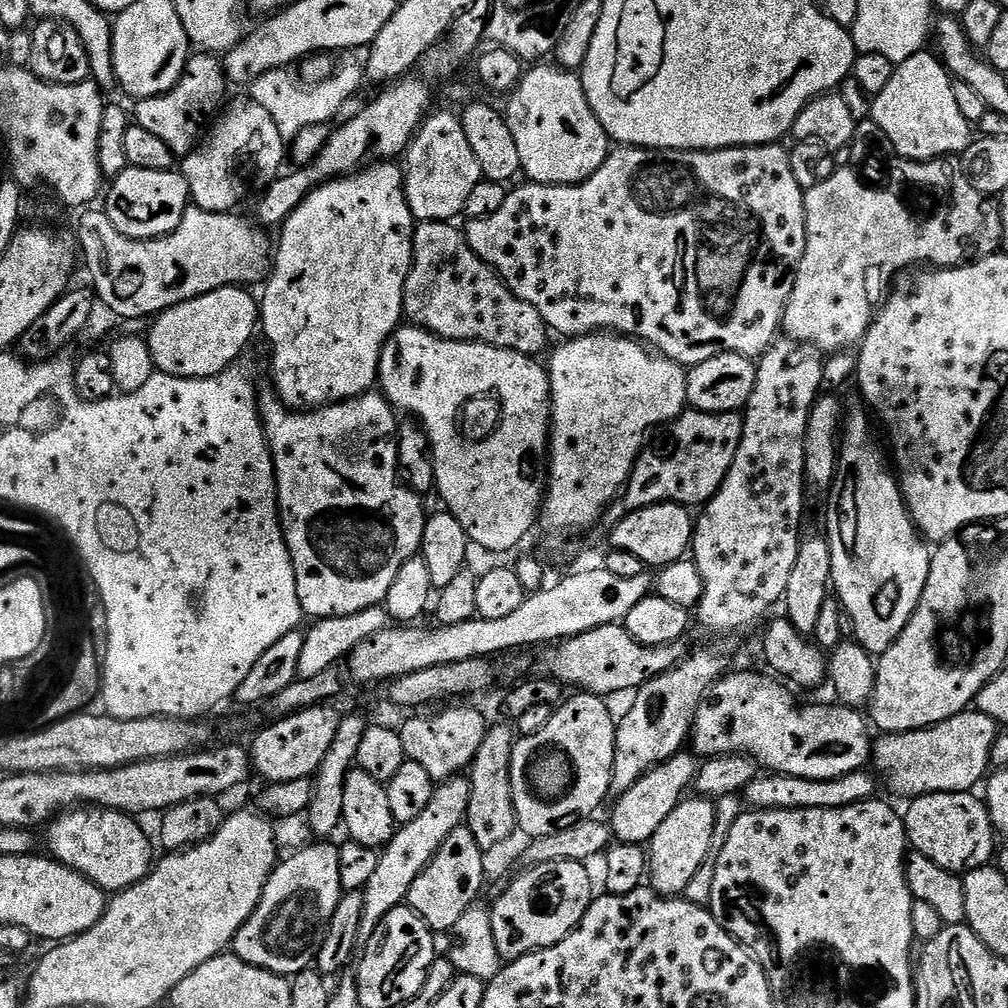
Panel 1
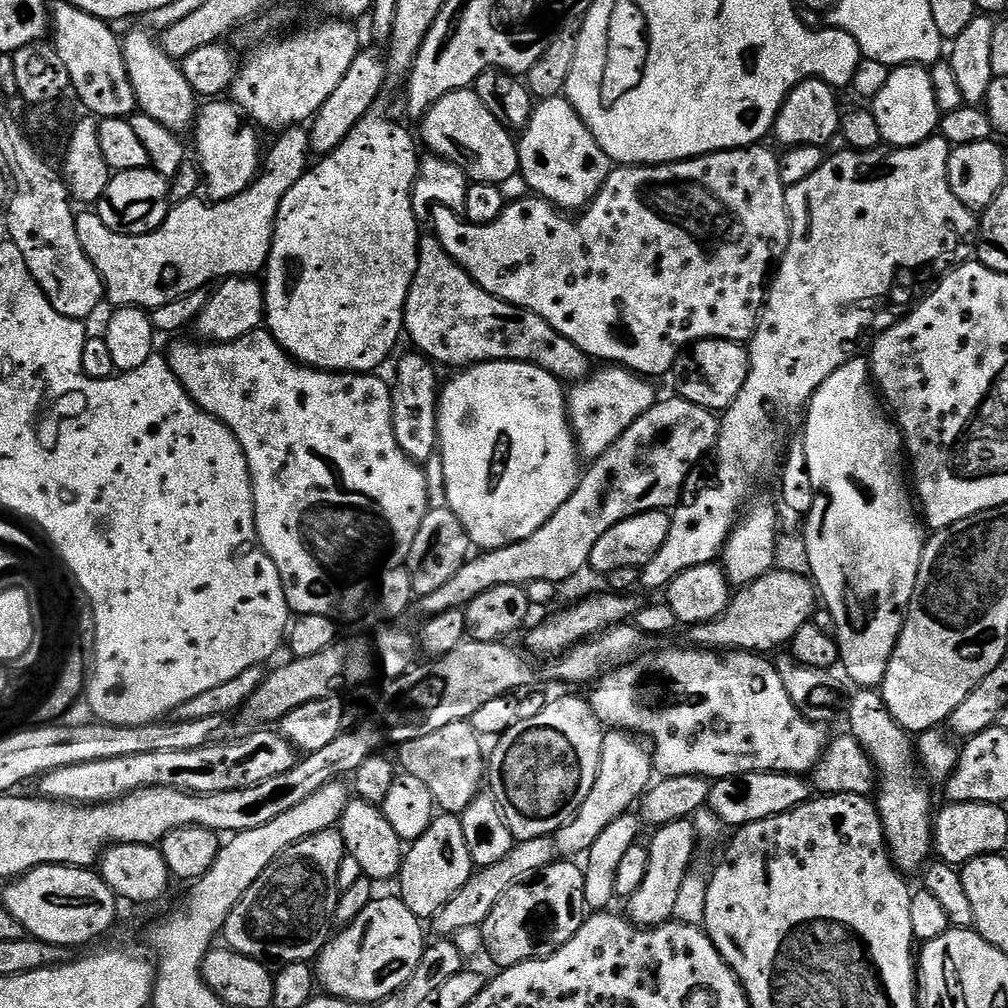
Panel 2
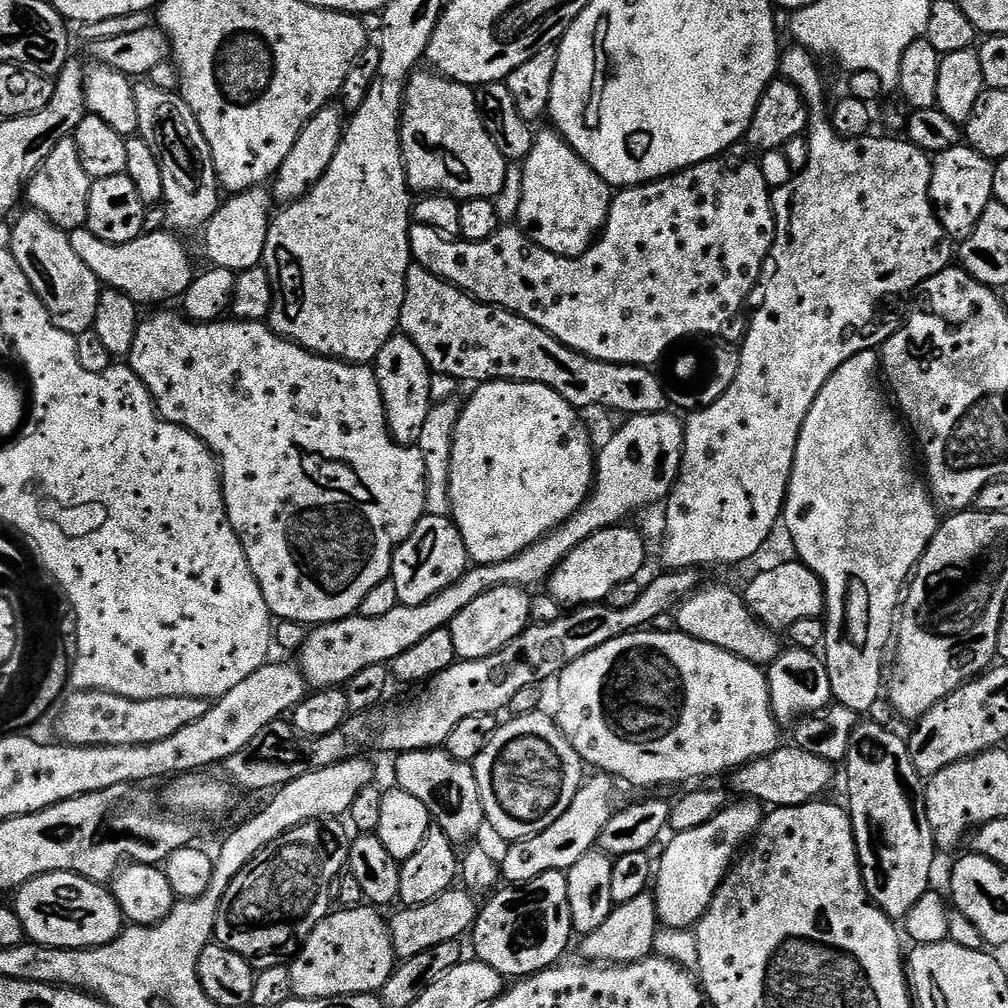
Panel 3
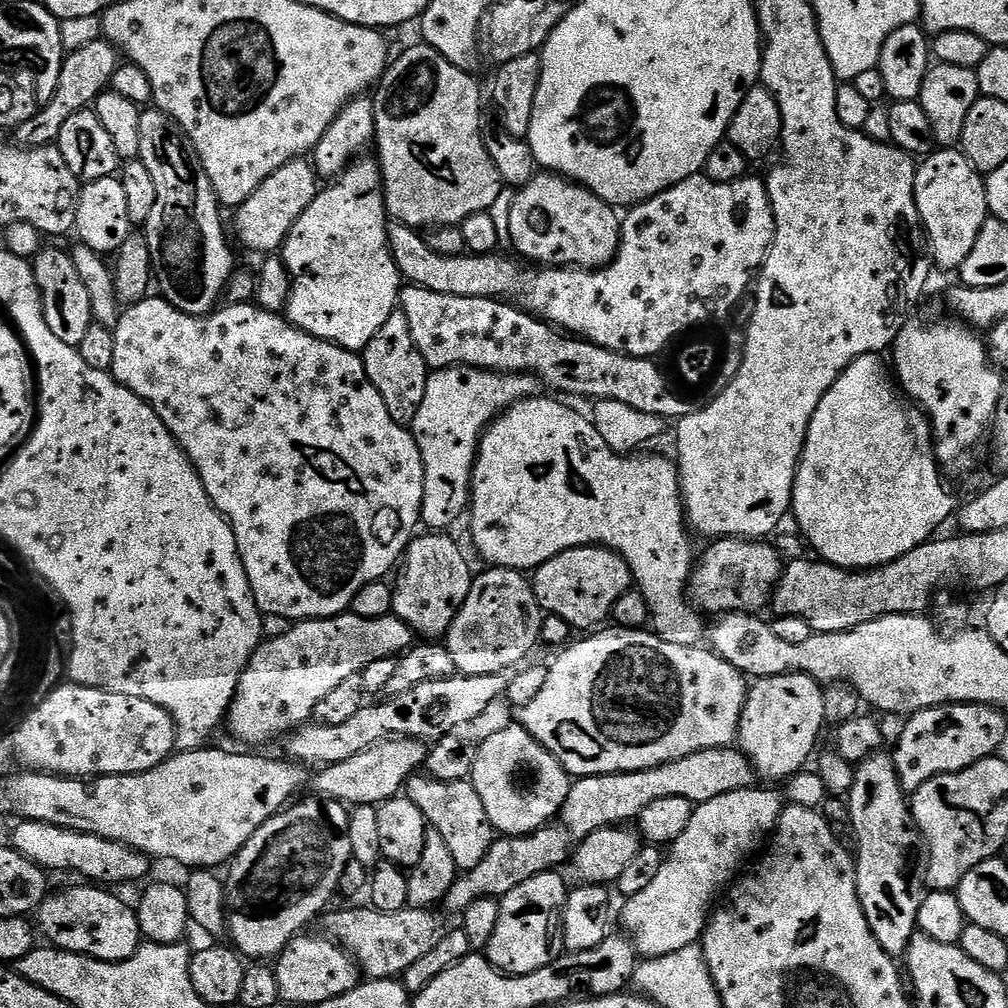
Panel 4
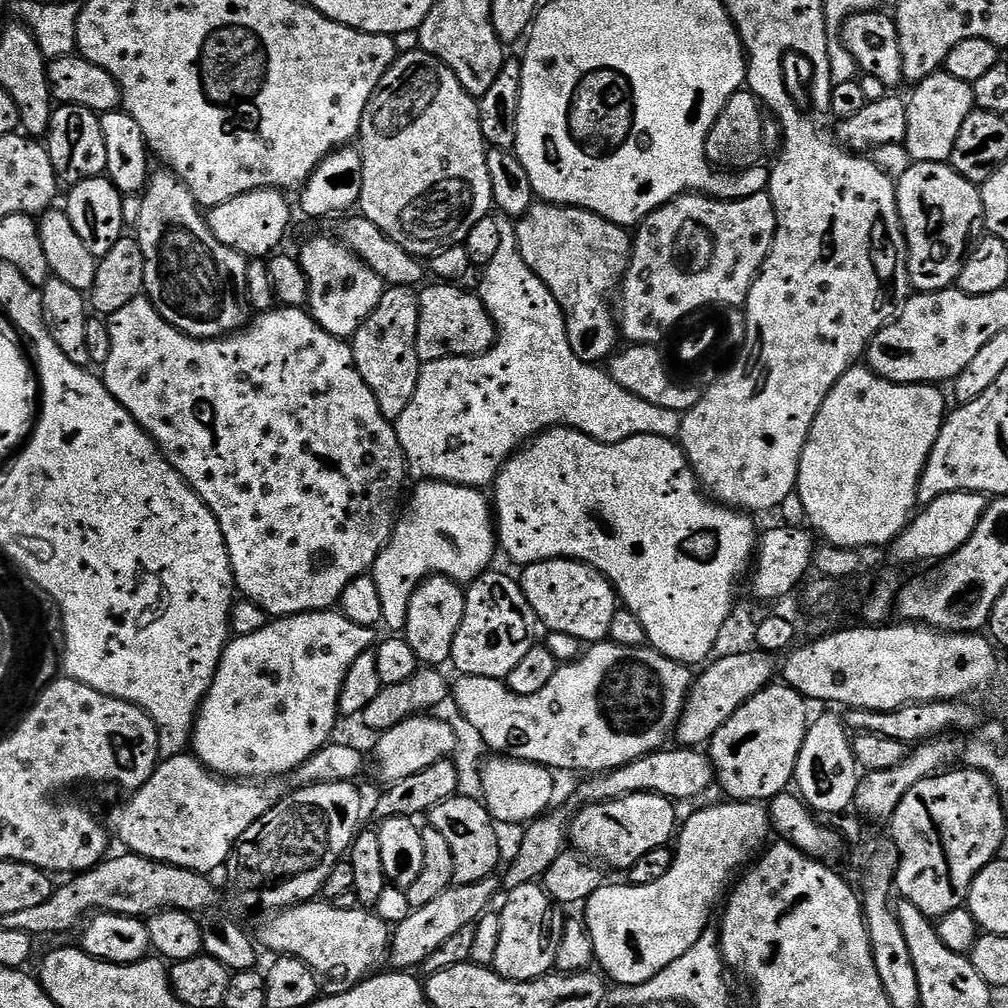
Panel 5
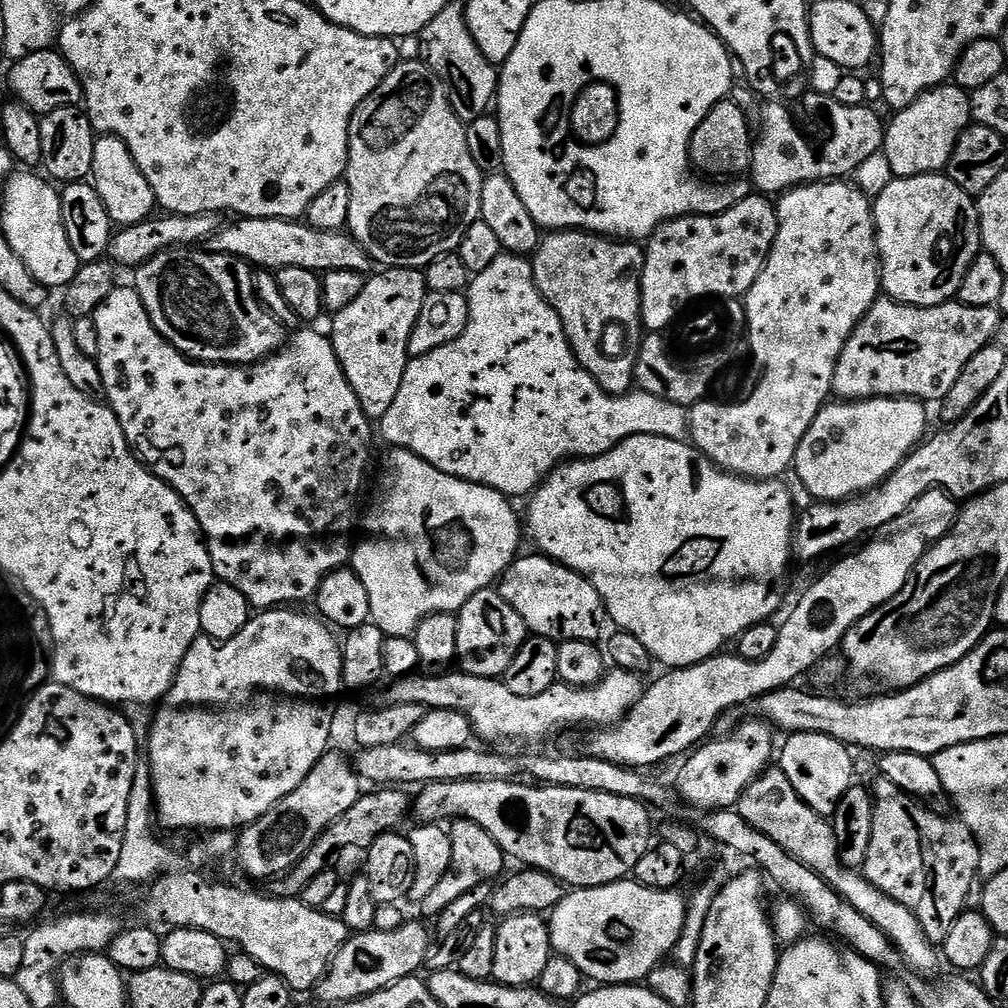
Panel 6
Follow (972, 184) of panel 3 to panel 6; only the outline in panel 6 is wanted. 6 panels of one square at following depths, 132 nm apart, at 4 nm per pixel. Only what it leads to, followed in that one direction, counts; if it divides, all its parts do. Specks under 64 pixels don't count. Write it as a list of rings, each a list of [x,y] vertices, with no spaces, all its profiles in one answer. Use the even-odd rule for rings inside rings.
[[[946,174],[894,178],[890,186],[875,197],[872,217],[880,251],[880,282],[887,299],[915,308],[937,308],[939,304],[949,303],[959,293],[966,270],[970,270],[982,252],[978,204],[966,194],[966,190],[959,188]]]

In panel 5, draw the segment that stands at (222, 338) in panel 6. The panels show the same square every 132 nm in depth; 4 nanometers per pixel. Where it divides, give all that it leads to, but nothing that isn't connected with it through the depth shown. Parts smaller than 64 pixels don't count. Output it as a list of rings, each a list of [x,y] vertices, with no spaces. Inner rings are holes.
[[[153,171],[142,193],[140,217],[134,225],[142,254],[145,256],[143,291],[148,300],[178,331],[193,336],[195,340],[219,340],[233,332],[239,332],[250,319],[246,274],[248,260],[241,252],[222,246],[208,228],[205,213],[183,184],[171,171]]]

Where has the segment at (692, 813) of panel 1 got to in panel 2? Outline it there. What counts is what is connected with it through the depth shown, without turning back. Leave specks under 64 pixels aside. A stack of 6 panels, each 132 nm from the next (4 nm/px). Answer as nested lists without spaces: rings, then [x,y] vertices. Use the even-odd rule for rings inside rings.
[[[691,819],[670,822],[651,833],[652,844],[647,845],[650,854],[650,870],[646,870],[646,878],[642,886],[633,896],[627,897],[627,919],[641,929],[658,928],[661,924],[669,923],[673,919],[674,904],[680,891],[685,889],[685,880],[693,867],[692,855],[698,848],[695,826]]]

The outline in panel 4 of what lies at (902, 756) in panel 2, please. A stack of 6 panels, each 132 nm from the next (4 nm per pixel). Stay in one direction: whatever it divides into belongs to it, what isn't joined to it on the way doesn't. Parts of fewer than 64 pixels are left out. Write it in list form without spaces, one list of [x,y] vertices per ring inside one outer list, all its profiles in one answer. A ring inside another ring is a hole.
[[[873,754],[858,764],[852,778],[852,789],[846,793],[848,800],[848,816],[852,819],[852,828],[856,831],[856,844],[860,853],[855,853],[856,889],[862,910],[866,914],[866,922],[878,938],[882,950],[886,950],[893,958],[900,958],[908,951],[908,944],[917,935],[916,919],[922,906],[925,893],[920,892],[920,880],[916,877],[916,840],[918,832],[914,827],[910,800],[906,795],[896,774],[895,761],[891,755]]]

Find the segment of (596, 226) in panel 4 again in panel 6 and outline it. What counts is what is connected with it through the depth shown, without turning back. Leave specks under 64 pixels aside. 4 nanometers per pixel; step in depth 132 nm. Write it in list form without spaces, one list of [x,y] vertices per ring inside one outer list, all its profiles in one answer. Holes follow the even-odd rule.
[[[569,230],[549,231],[531,257],[536,289],[560,315],[576,361],[612,396],[622,396],[634,388],[636,355],[642,339],[640,279],[644,253],[639,243],[624,238]],[[608,328],[616,328],[624,344],[604,344]]]

